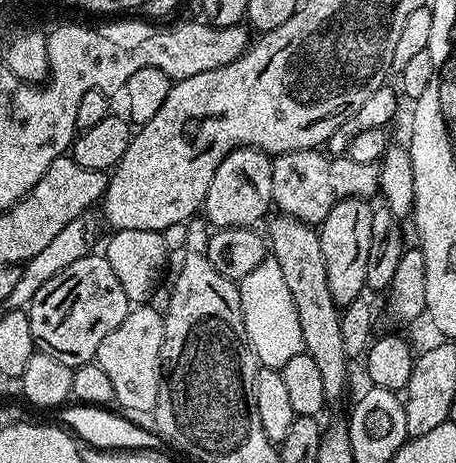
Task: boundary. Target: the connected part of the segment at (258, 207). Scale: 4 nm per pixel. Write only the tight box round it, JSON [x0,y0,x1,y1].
[202,147,272,229]

